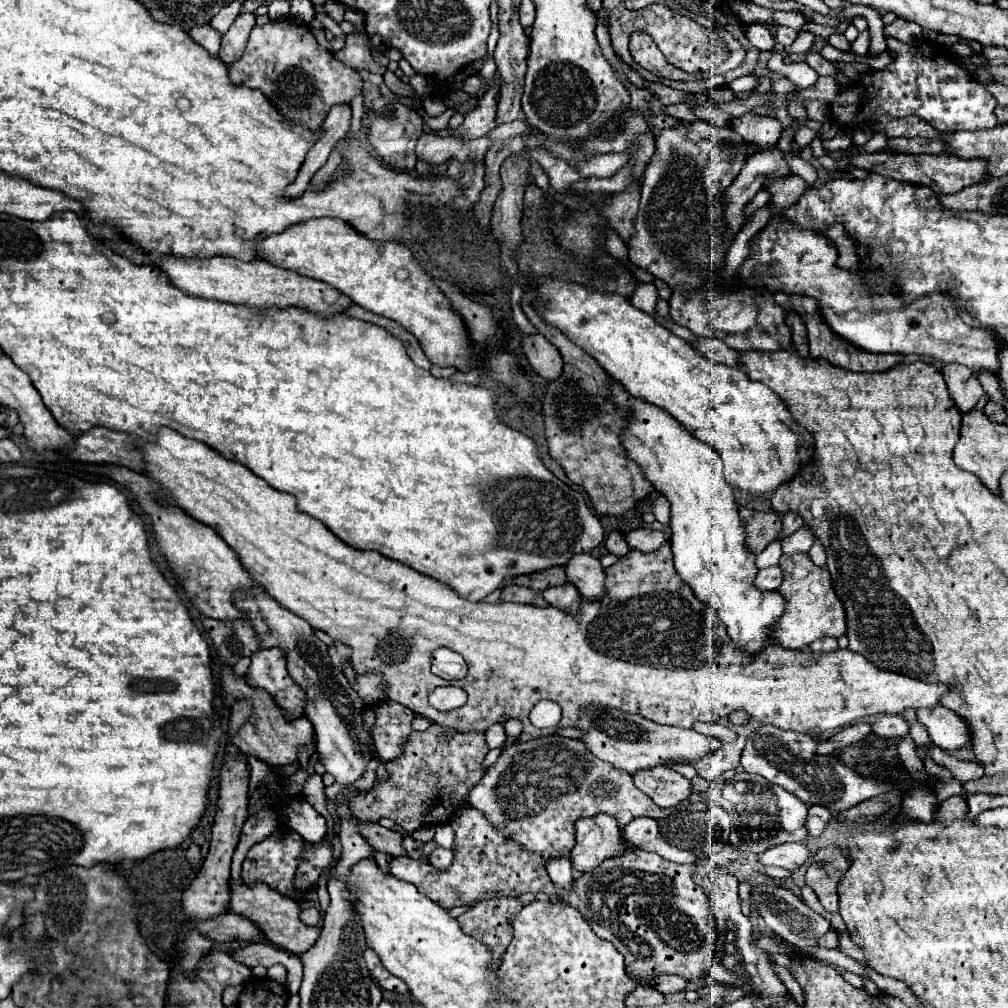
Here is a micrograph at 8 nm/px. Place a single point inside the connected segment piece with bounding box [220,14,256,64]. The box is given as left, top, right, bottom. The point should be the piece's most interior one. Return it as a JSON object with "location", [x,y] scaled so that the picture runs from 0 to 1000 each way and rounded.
{"location":[232,41]}

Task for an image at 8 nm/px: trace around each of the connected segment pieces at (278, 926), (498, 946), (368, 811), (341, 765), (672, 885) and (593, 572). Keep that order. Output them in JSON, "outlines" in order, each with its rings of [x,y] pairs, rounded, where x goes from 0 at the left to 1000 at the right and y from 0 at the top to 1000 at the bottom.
{"outlines":[[[[230,875],[228,905],[248,911],[258,919],[258,923],[270,937],[274,937],[276,940],[288,942],[292,946],[306,944],[313,937],[319,923],[315,919],[304,919],[298,913],[298,899],[294,893],[286,893],[286,889],[278,889],[278,885],[270,885],[270,881],[262,881],[262,877],[254,877],[254,881],[246,881],[244,877]]],[[[498,889],[484,895],[476,895],[458,909],[454,909],[458,923],[474,931],[488,942],[490,960],[496,958],[496,948],[506,933],[508,921],[504,921],[504,909],[508,909],[508,905],[514,905],[518,899],[520,897],[514,891]]],[[[433,718],[427,724],[407,728],[401,748],[385,756],[387,772],[379,778],[373,776],[365,790],[353,794],[353,810],[357,810],[357,813],[375,815],[377,812],[387,812],[409,825],[421,817],[442,815],[452,804],[464,802],[464,782],[480,768],[478,752],[484,746],[480,728],[456,726],[446,734],[435,728],[437,720]]],[[[258,587],[258,591],[234,591],[234,599],[246,607],[250,621],[254,625],[258,625],[258,629],[262,631],[260,643],[274,641],[282,647],[290,675],[304,688],[302,712],[306,712],[312,720],[313,748],[315,748],[317,756],[321,758],[323,766],[331,770],[333,778],[341,780],[337,784],[337,788],[333,788],[333,796],[339,800],[345,800],[345,796],[351,790],[359,788],[359,784],[351,782],[351,776],[355,772],[359,772],[363,758],[371,752],[371,738],[369,738],[367,726],[359,712],[361,698],[359,698],[357,690],[347,681],[343,671],[329,659],[325,641],[313,633],[310,621],[304,615],[300,615],[298,611],[280,603],[264,587],[262,589]]],[[[625,843],[619,849],[599,853],[587,865],[577,867],[567,885],[560,885],[556,891],[573,901],[587,923],[595,931],[607,935],[611,942],[619,946],[621,964],[627,970],[647,972],[657,966],[671,966],[683,974],[694,974],[702,966],[702,956],[710,937],[710,921],[704,907],[704,891],[700,883],[688,875],[688,865],[688,857],[671,857],[659,853],[651,845]]],[[[573,550],[562,560],[563,575],[573,583],[577,593],[581,595],[597,595],[599,593],[599,563],[595,556],[587,550]]]]}

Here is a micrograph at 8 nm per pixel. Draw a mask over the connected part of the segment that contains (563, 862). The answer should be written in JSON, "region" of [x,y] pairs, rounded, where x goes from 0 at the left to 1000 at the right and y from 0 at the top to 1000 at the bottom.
{"region":[[[550,851],[548,855],[544,855],[542,859],[546,873],[550,875],[550,879],[554,879],[556,883],[565,883],[569,877],[569,869],[567,869],[567,859],[563,851]]]}

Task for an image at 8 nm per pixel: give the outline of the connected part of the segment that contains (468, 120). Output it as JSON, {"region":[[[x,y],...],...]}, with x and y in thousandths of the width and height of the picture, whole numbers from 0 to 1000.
{"region":[[[484,87],[476,97],[472,109],[464,111],[458,125],[452,131],[464,131],[464,135],[480,135],[492,125],[492,95],[494,87]]]}

